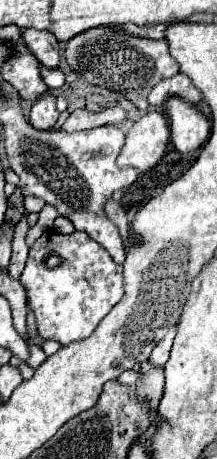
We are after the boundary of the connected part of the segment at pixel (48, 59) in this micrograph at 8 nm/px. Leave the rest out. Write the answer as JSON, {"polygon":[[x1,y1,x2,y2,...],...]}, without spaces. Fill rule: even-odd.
{"polygon":[[24,29,22,39,30,53,46,67,58,67,60,63,60,45,58,39,48,31,36,31,36,29]]}

